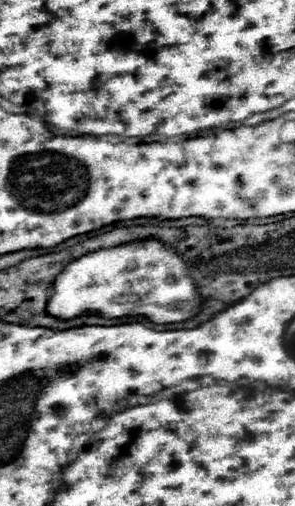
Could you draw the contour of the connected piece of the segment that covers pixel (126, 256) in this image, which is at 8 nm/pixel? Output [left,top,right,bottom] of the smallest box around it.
[47,241,201,325]

